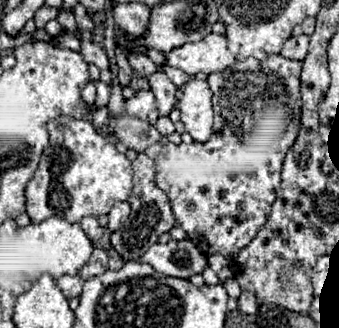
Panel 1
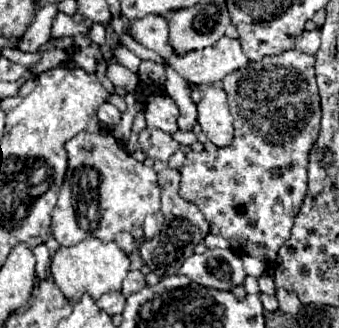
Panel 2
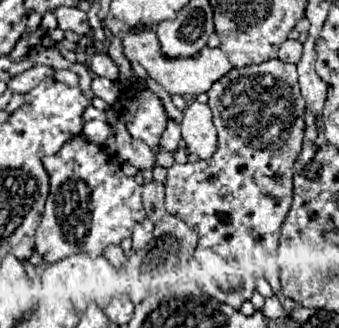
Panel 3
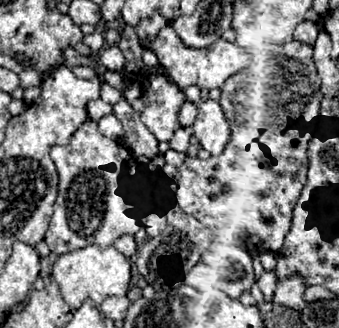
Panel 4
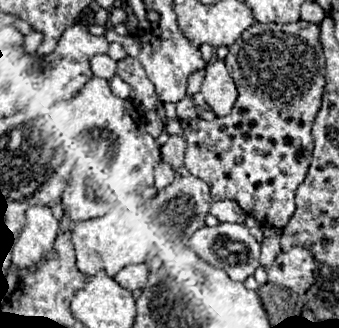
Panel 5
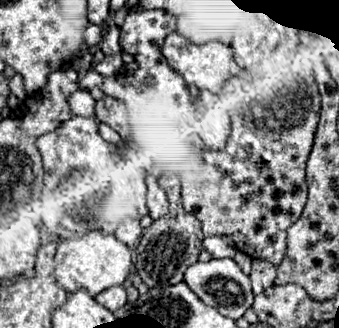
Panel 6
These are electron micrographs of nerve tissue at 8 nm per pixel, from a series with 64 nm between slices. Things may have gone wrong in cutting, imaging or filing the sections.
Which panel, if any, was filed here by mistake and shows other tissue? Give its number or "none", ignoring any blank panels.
none

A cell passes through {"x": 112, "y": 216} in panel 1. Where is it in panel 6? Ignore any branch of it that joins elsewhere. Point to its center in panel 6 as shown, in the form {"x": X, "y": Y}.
{"x": 157, "y": 203}

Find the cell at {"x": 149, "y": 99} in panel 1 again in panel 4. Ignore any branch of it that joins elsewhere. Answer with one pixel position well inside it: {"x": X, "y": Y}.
{"x": 157, "y": 102}

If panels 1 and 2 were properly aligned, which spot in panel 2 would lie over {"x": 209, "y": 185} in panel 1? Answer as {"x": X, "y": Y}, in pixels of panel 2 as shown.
{"x": 238, "y": 190}

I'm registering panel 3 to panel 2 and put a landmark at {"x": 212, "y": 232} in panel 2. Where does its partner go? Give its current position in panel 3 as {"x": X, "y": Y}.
{"x": 200, "y": 245}

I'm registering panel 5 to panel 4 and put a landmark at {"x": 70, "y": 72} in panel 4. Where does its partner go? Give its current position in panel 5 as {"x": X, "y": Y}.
{"x": 79, "y": 30}

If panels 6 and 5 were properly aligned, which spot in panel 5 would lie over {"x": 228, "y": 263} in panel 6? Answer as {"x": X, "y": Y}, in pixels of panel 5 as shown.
{"x": 237, "y": 226}

